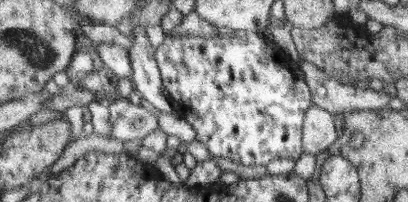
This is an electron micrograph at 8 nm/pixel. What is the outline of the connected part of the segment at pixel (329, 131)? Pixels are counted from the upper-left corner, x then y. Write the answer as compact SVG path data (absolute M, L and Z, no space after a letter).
M312 105L305 122L303 146L305 153L318 156L318 152L326 152L330 144L336 140L336 124L334 116L323 107Z

